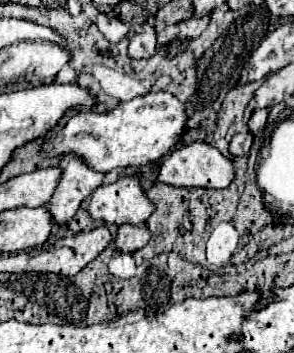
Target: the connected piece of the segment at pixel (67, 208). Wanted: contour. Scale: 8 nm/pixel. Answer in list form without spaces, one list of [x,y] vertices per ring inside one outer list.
[[[75,157],[63,167],[63,179],[51,197],[49,211],[59,225],[73,219],[79,205],[89,197],[99,185],[103,185],[105,175],[91,169],[83,159]]]

